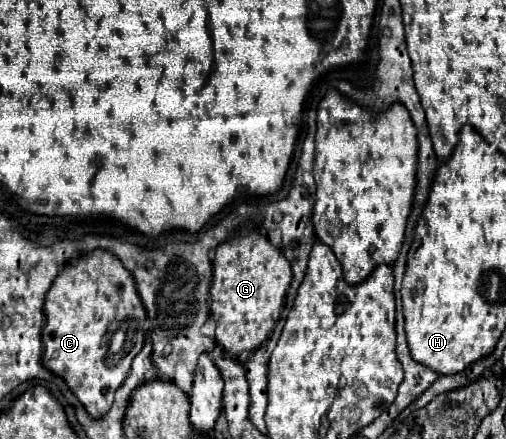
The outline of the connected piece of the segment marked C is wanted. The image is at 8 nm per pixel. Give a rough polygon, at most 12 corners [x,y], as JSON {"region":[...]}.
{"region":[[95,249],[55,277],[45,367],[89,417],[145,343],[133,275]]}

